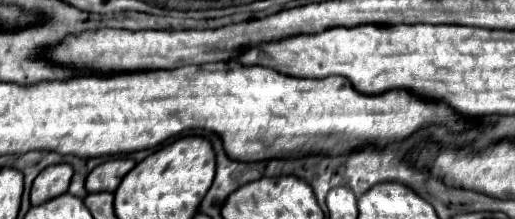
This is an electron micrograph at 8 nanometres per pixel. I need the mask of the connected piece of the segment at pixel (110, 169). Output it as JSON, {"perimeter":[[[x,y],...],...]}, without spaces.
{"perimeter":[[[111,159],[101,165],[97,165],[89,175],[87,175],[87,193],[97,193],[97,191],[115,191],[119,181],[125,177],[127,171],[131,171],[135,165],[133,159]]]}

